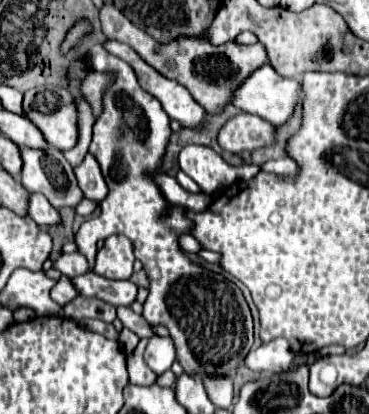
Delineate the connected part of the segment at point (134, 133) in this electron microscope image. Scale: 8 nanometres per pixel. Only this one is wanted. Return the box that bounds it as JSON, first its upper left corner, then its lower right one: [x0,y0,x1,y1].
[76,42,254,374]

